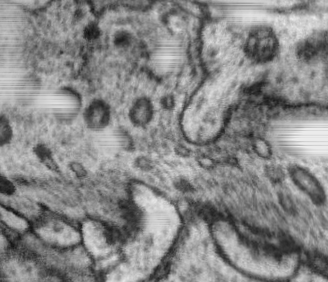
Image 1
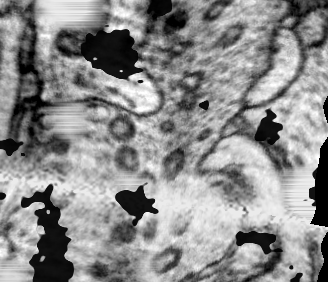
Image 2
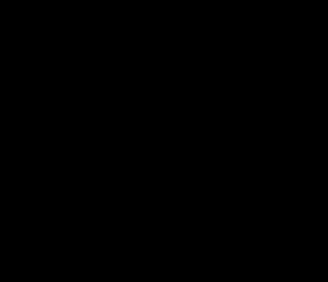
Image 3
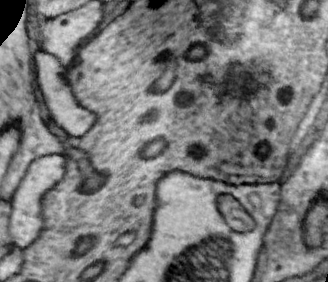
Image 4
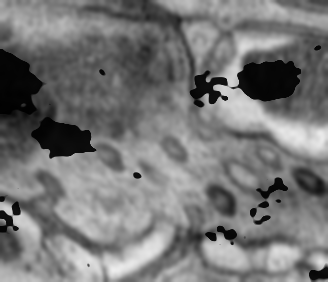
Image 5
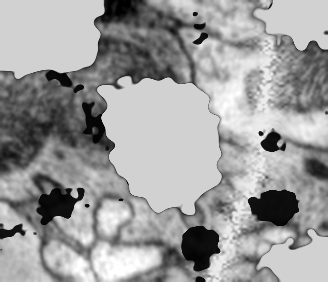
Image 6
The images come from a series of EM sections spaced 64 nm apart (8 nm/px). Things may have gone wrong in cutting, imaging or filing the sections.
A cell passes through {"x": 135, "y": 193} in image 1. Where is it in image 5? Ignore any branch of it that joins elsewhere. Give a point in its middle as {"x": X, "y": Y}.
{"x": 136, "y": 257}

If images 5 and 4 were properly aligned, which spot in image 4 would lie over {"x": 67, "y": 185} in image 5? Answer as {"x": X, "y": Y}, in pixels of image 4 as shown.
{"x": 143, "y": 37}

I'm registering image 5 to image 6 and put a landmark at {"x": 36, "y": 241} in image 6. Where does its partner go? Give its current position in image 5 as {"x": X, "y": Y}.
{"x": 40, "y": 237}

